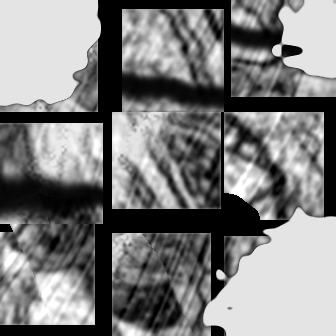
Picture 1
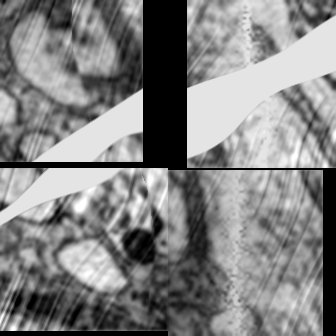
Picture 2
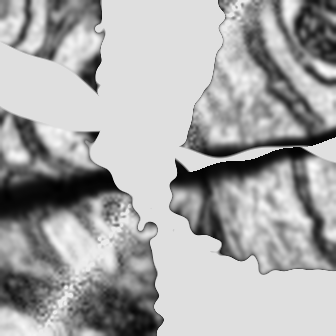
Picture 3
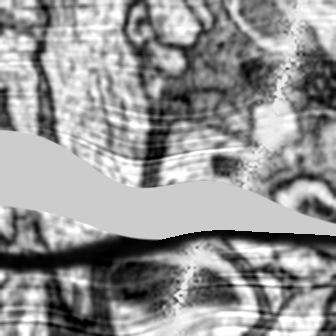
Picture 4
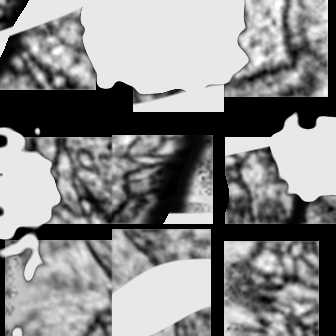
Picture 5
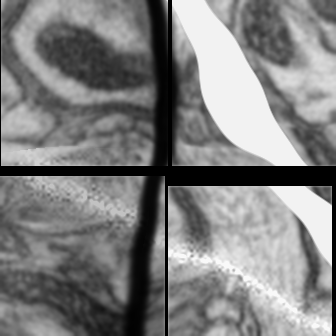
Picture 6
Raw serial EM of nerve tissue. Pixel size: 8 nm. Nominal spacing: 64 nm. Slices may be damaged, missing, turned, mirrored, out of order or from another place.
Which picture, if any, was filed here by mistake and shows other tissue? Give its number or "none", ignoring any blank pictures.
5

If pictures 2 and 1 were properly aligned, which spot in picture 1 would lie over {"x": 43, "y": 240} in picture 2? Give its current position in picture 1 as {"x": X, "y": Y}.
{"x": 281, "y": 86}

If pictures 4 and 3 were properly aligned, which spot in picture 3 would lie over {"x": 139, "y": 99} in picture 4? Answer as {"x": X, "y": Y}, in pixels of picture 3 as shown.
{"x": 223, "y": 200}

